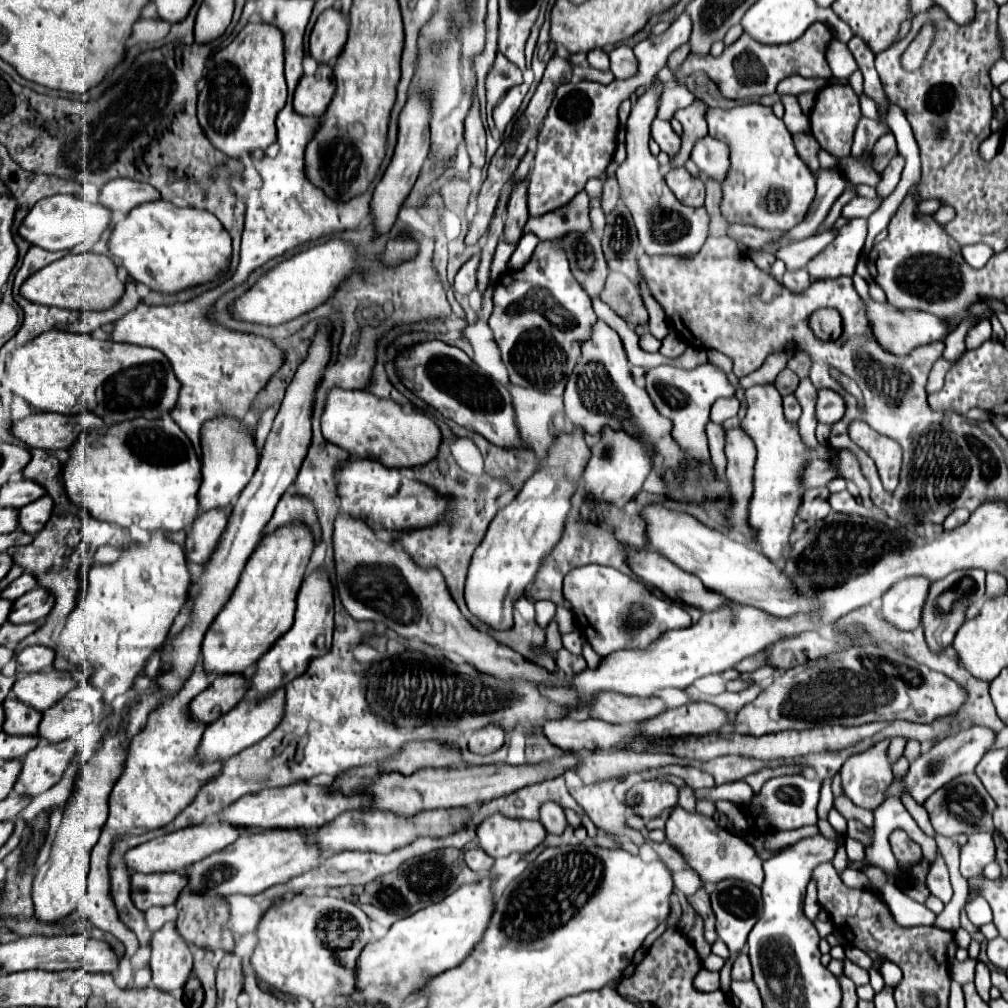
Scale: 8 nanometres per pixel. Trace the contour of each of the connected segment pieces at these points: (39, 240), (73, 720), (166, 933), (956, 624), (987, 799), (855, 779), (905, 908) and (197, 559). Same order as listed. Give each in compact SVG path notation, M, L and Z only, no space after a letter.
M49 196L37 202L27 218L23 220L19 234L45 250L73 250L79 244L85 244L91 248L95 242L101 240L103 232L111 224L111 210L101 204L91 204L85 200L79 200L77 196Z
M63 698L53 708L43 712L39 736L49 742L63 742L81 732L83 726L93 722L93 712L85 702Z
M167 922L151 938L153 986L165 992L181 990L191 974L193 954L181 938L175 922Z
M959 570L949 574L943 580L937 580L929 588L929 598L923 606L921 622L925 628L925 640L929 650L935 650L937 654L951 646L955 632L965 622L965 612L973 602L985 600L985 572L983 570Z
M975 774L957 776L955 780L945 784L943 788L939 788L925 802L925 810L929 812L931 820L973 820L973 832L985 832L985 830L993 832L995 830L993 818L991 818L991 814L995 810L995 802Z
M889 738L873 744L865 752L853 754L841 768L843 792L853 804L875 812L885 802L885 790L893 782L891 762L887 756Z
M883 880L877 884L877 892L881 894L883 902L889 906L899 926L933 926L935 924L935 914L923 904L905 896L901 890L897 890L897 886Z
M229 506L225 510L209 510L199 514L193 528L187 534L187 560L193 564L209 562L213 554L213 546L217 546L217 538L221 538L221 530L225 530L225 522L229 516Z

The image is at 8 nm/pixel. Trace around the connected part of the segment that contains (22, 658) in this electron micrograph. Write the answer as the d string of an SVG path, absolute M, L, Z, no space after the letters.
M29 646L23 652L17 654L17 672L29 674L29 672L41 672L53 668L55 650L49 646Z

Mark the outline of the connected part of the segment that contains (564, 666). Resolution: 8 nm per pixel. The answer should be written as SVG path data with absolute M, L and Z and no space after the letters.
M561 648L561 650L557 652L557 666L565 672L565 676L579 674L581 670L587 668L583 656L575 656L575 654L571 654L571 652L565 650L565 648Z

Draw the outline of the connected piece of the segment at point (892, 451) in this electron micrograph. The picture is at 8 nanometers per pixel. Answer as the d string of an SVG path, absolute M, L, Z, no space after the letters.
M853 420L849 424L849 438L873 458L883 486L887 490L895 490L901 470L901 448L897 446L897 442L877 434L863 420Z

